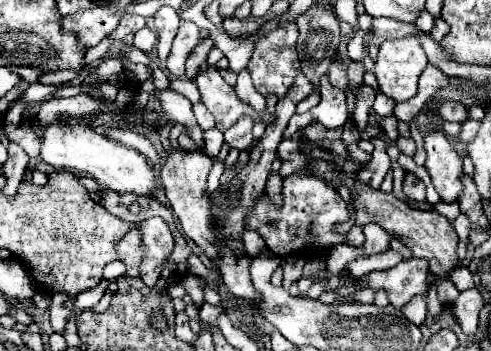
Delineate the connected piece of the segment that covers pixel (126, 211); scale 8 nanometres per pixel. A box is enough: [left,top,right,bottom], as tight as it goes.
[101,192,183,238]

